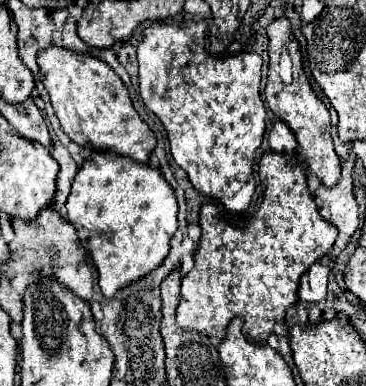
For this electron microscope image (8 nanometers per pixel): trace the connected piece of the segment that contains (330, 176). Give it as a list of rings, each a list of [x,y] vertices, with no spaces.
[[[283,16],[267,26],[269,36],[269,76],[265,88],[265,102],[275,116],[289,124],[297,136],[297,152],[307,164],[307,170],[317,174],[325,186],[337,184],[341,178],[341,162],[333,150],[331,140],[331,116],[321,98],[313,92],[301,64],[299,42],[291,32],[291,22]]]

